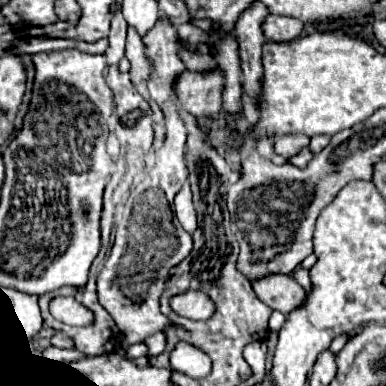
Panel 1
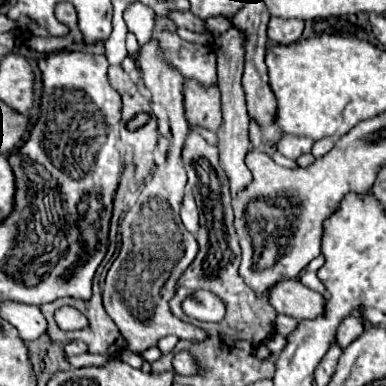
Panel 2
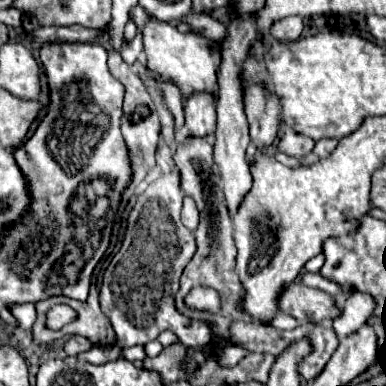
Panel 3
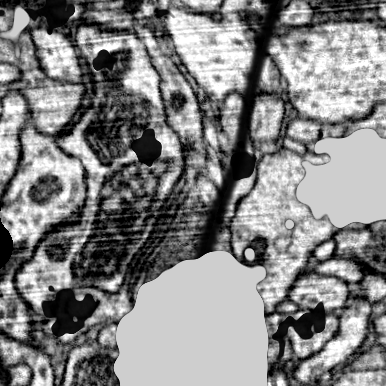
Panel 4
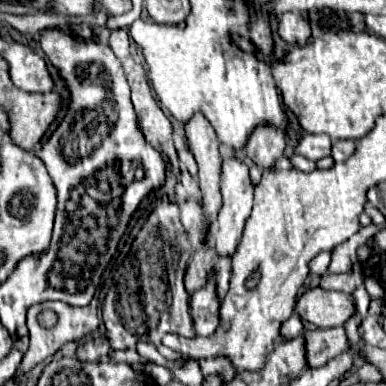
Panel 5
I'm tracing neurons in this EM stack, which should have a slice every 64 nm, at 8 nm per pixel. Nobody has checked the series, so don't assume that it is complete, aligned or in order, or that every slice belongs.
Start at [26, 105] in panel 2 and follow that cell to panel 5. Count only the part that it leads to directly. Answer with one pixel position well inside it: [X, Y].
[29, 72]

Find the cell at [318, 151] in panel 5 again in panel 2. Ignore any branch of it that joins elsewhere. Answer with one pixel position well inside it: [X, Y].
[292, 147]

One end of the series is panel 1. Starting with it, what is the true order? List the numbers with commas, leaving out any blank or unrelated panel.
1, 2, 3, 4, 5

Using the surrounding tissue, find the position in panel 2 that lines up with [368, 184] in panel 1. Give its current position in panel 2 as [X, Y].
[371, 185]

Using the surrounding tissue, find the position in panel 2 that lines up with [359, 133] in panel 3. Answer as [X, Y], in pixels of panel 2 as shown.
[361, 134]

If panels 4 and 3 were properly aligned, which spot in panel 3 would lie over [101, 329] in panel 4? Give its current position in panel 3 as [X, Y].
[72, 341]

